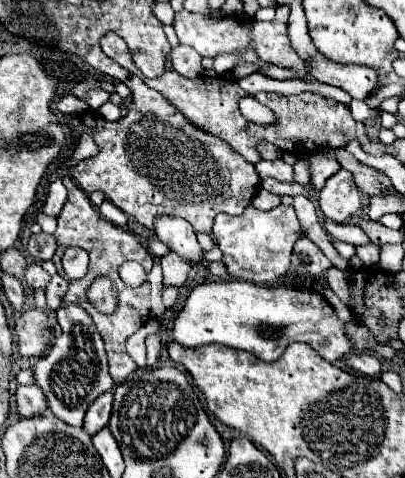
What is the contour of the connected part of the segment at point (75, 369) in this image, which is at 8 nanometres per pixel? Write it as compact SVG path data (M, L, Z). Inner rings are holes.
M68 305L68 307L60 307L56 311L56 317L58 323L62 325L62 335L56 337L52 349L32 365L32 373L36 385L46 395L48 409L56 417L64 419L68 425L82 427L86 409L92 405L96 397L114 389L114 381L108 373L104 341L96 331L92 319L88 317L88 313L84 313L80 305Z

